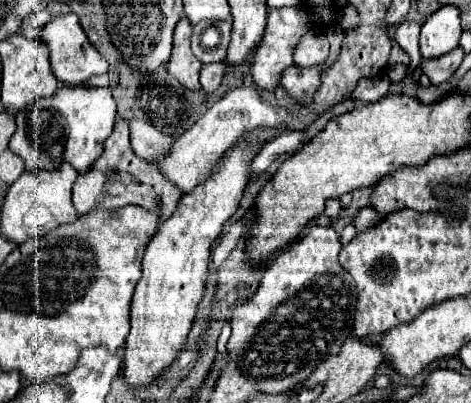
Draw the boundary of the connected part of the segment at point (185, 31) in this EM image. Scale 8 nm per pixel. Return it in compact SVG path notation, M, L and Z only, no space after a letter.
M181 17L177 27L175 27L175 37L173 37L173 55L167 63L167 71L187 89L199 89L199 71L201 71L201 63L197 61L197 57L193 57L191 47L189 47L189 39L191 39L191 23Z

